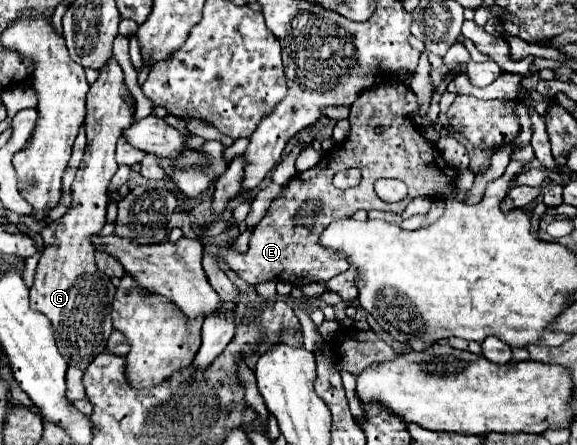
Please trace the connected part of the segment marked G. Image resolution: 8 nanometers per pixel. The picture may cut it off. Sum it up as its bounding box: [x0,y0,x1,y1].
[30,59,134,369]

